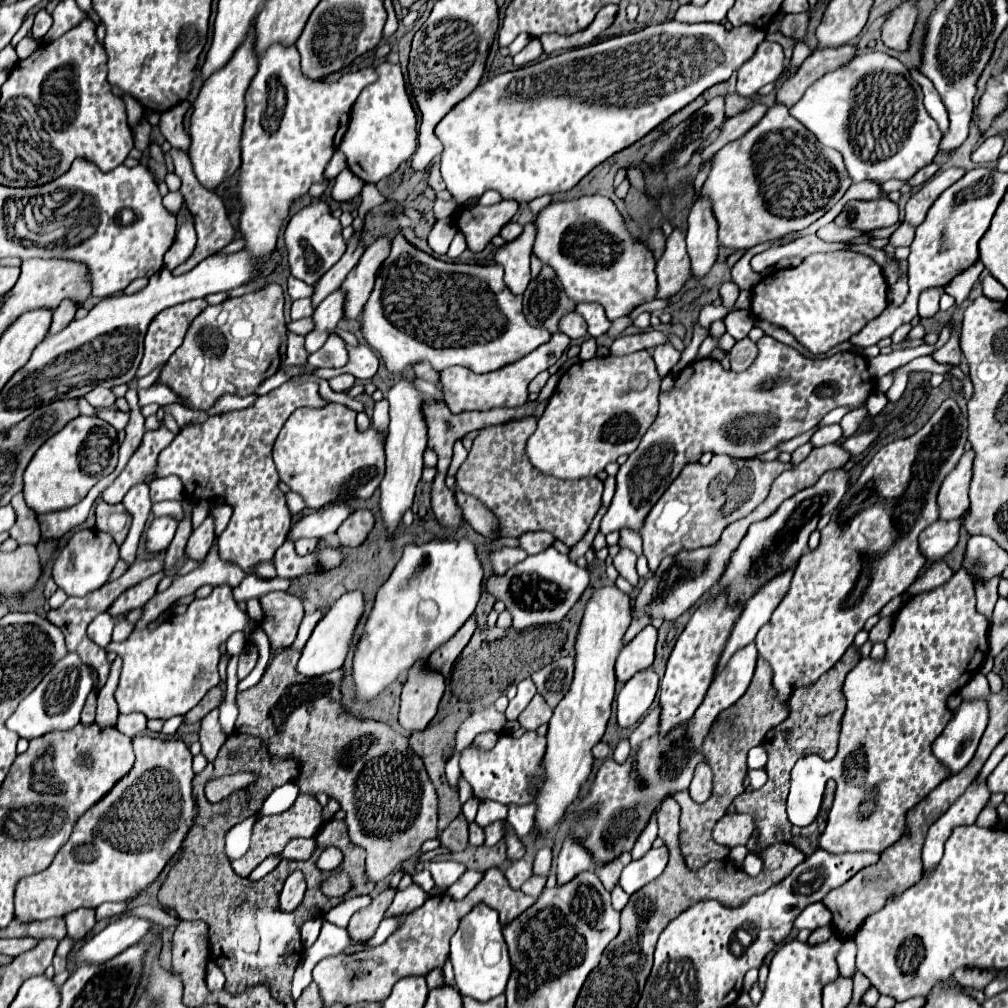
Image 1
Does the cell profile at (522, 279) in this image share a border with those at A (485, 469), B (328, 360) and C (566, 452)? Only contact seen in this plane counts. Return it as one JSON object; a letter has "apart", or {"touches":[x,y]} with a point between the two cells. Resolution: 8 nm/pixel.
{"A":"apart","B":"apart","C":"apart"}

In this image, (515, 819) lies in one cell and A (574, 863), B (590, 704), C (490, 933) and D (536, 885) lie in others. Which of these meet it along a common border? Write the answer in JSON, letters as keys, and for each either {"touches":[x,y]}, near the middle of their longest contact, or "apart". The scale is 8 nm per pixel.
{"A":"apart","B":{"touches":[535,813]},"C":"apart","D":"apart"}

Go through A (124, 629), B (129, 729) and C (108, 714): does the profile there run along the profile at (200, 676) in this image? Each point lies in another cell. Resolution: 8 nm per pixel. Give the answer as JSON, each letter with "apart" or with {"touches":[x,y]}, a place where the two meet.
{"A":{"touches":[125,640]},"B":{"touches":[135,712]},"C":{"touches":[116,685]}}

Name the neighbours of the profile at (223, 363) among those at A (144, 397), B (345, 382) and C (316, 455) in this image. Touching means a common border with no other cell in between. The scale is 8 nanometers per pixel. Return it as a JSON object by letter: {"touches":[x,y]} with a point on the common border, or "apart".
{"A":{"touches":[176,393]},"B":"apart","C":"apart"}

